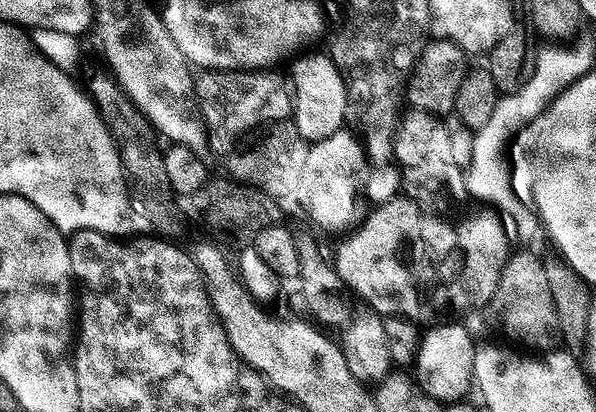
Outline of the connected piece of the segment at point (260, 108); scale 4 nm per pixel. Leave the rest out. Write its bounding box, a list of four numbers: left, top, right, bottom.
[195,69,291,131]

